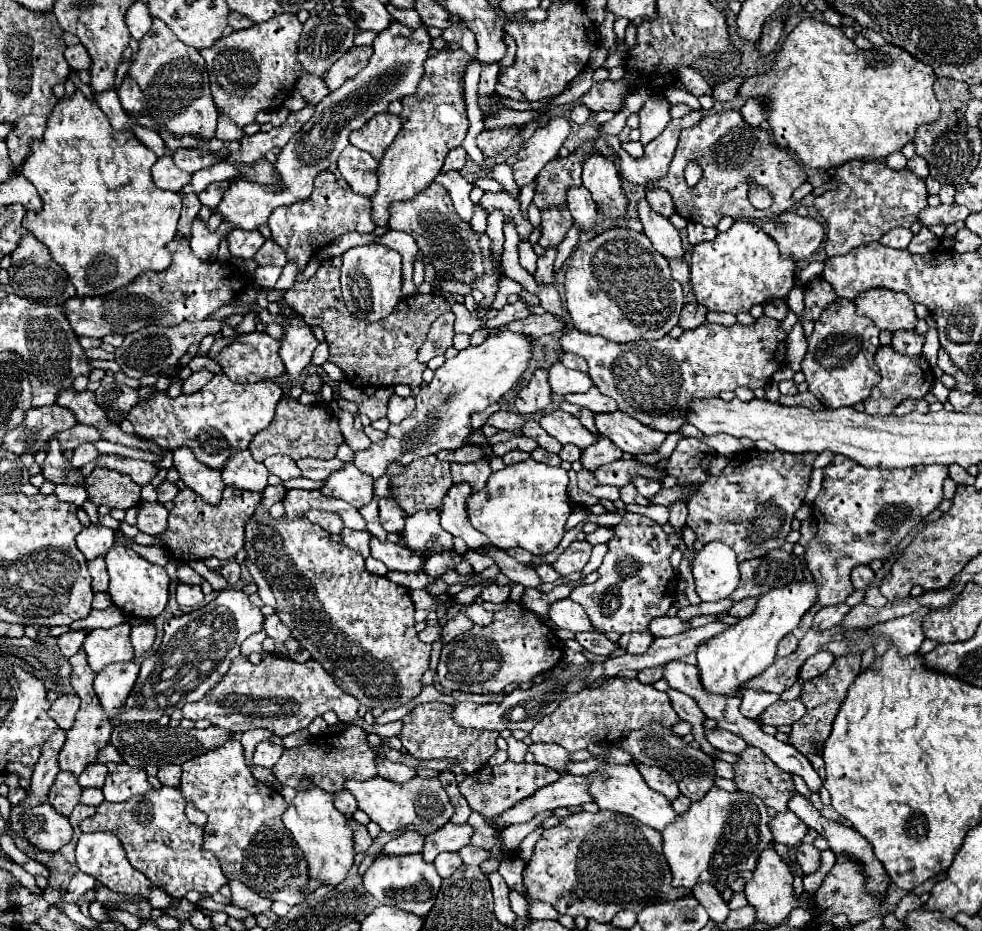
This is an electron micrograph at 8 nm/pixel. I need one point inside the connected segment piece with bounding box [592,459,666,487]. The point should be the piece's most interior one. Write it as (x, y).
(616, 473)

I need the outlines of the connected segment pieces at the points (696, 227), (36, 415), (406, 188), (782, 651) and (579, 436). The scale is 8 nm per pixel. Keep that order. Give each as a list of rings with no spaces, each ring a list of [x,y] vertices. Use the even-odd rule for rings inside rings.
[[[688,223],[688,241],[692,245],[698,245],[698,243],[704,243],[704,241],[712,241],[716,235],[718,235],[718,229],[708,229],[700,223]]]
[[[56,403],[46,407],[30,407],[26,411],[24,421],[16,429],[4,435],[2,445],[14,455],[22,455],[22,453],[36,455],[42,447],[36,443],[46,443],[50,435],[70,429],[74,425],[76,419],[72,417],[72,413],[68,413],[68,409]]]
[[[464,49],[456,51],[438,51],[424,63],[424,77],[412,97],[404,97],[402,101],[402,129],[400,137],[392,143],[392,149],[380,161],[380,185],[376,197],[372,197],[372,219],[376,225],[388,223],[388,207],[392,201],[412,199],[420,189],[426,189],[434,177],[440,173],[444,159],[450,149],[460,147],[468,133],[468,117],[466,117],[466,101],[464,101],[464,73],[472,57]]]
[[[794,635],[784,637],[784,639],[780,641],[780,645],[778,645],[778,657],[786,657],[786,655],[794,653],[796,647],[798,647],[798,639],[796,639]]]
[[[562,409],[546,413],[538,423],[548,435],[556,437],[562,445],[572,443],[580,449],[586,449],[588,445],[592,445],[598,439],[598,435],[584,429],[584,425],[580,425],[580,421],[576,421],[576,417],[564,413]]]

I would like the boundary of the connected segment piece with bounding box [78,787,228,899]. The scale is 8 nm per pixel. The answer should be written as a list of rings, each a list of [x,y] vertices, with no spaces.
[[[174,787],[150,789],[140,797],[132,797],[126,803],[116,805],[116,815],[114,815],[114,803],[104,801],[102,805],[98,805],[96,815],[84,819],[78,825],[78,829],[82,833],[88,831],[114,833],[120,839],[130,865],[142,871],[146,877],[154,881],[154,885],[162,887],[176,899],[184,899],[188,891],[214,895],[220,891],[222,885],[226,885],[228,879],[224,877],[216,855],[202,849],[204,829],[188,821],[188,817],[184,815],[184,807],[186,801],[178,789]]]

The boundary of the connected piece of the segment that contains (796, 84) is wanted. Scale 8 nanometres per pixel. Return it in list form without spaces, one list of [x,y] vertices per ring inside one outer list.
[[[804,19],[794,27],[792,33],[788,33],[772,69],[748,77],[738,89],[738,95],[764,99],[770,135],[778,147],[794,151],[796,157],[808,167],[828,169],[852,159],[884,159],[892,151],[900,151],[902,145],[910,143],[920,125],[932,123],[940,115],[940,107],[932,89],[934,81],[936,75],[930,65],[916,61],[908,51],[896,45],[864,51],[856,47],[842,33],[842,29],[824,21]]]

